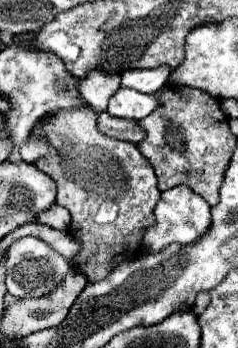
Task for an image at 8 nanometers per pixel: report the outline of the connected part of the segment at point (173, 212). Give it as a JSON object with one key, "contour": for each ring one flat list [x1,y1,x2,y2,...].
{"contour":[[176,186,176,188,162,192,160,202,154,208,154,216,156,216,156,224,152,228,148,228,144,234,144,252,148,252,148,254,158,252,172,242,190,244,190,242,198,240,210,226,206,200,202,200,202,196,198,196,194,190,190,190,186,186]]}

